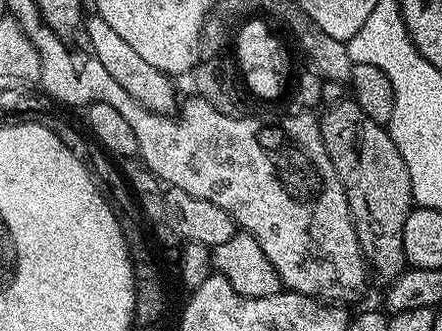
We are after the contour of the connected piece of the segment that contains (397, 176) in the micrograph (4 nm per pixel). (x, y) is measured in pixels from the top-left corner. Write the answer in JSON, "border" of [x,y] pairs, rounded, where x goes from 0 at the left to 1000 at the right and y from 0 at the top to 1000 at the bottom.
{"border":[[[774,296],[765,314],[747,314],[733,335],[722,350],[726,414],[758,502],[758,526],[767,526],[767,550],[776,550],[817,764],[826,770],[826,795],[842,831],[878,852],[921,807],[912,683],[937,625],[921,489],[912,489],[912,465],[903,465],[873,378],[851,375],[830,356],[805,302]]]}

